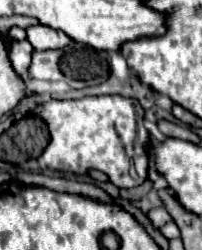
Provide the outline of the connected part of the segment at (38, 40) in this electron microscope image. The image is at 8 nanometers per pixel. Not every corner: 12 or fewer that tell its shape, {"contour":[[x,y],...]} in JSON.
{"contour":[[34,25],[26,29],[34,49],[62,49],[68,35],[52,27]]}

